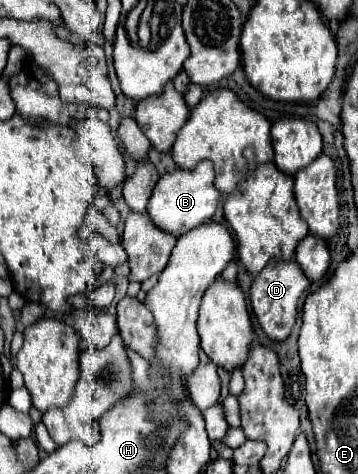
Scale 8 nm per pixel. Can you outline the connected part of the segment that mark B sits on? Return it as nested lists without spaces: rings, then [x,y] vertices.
[[[203,160],[193,170],[181,170],[179,168],[175,172],[163,174],[157,180],[153,194],[147,202],[147,214],[151,216],[151,220],[155,222],[157,228],[161,228],[163,232],[173,234],[173,236],[181,236],[187,230],[193,230],[195,226],[205,224],[213,216],[217,202],[219,202],[219,192],[213,186],[213,180],[215,180],[213,166],[207,160]]]

